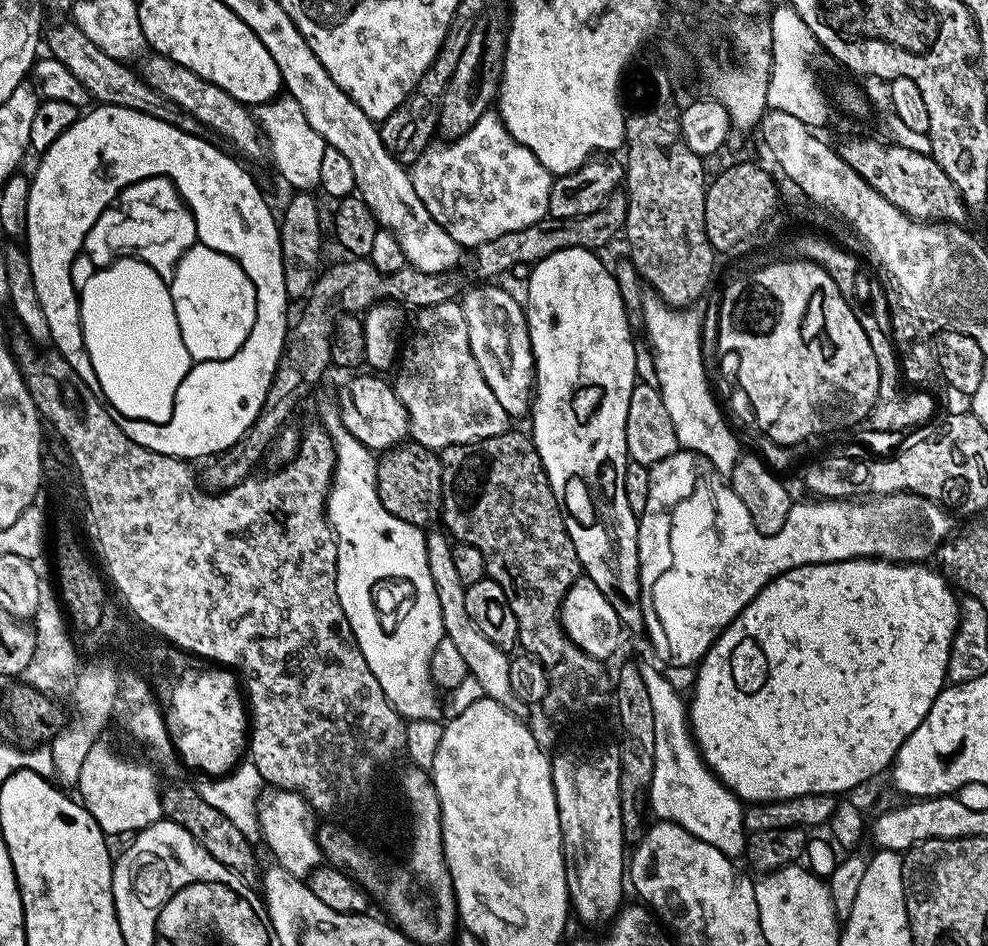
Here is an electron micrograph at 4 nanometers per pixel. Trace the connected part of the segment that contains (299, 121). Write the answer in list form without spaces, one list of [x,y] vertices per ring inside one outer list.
[[[281,94],[267,104],[255,105],[254,115],[260,121],[260,130],[264,134],[267,151],[272,152],[272,160],[276,163],[275,171],[290,182],[293,189],[312,190],[319,185],[322,174],[322,154],[325,150],[325,142],[306,122],[306,114],[302,114],[302,106],[294,102],[294,98],[287,94]]]

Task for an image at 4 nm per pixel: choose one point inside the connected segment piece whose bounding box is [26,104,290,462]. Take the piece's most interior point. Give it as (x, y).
(166, 188)

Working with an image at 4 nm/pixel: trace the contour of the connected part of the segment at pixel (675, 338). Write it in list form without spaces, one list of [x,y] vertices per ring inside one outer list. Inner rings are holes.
[[[646,290],[642,302],[642,328],[648,331],[647,343],[657,372],[662,402],[666,402],[670,422],[674,422],[674,434],[680,448],[702,454],[715,466],[721,477],[724,475],[724,478],[728,478],[734,472],[742,453],[708,385],[708,372],[704,369],[704,348],[700,345],[700,316],[692,311],[696,310],[677,310],[665,304],[655,292]]]

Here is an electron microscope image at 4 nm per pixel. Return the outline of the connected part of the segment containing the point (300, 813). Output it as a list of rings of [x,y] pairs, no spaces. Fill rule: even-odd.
[[[272,790],[259,801],[259,835],[264,836],[264,844],[272,851],[277,865],[285,868],[292,876],[306,878],[315,868],[321,867],[322,849],[318,839],[318,827],[312,821],[314,809],[299,792]]]

